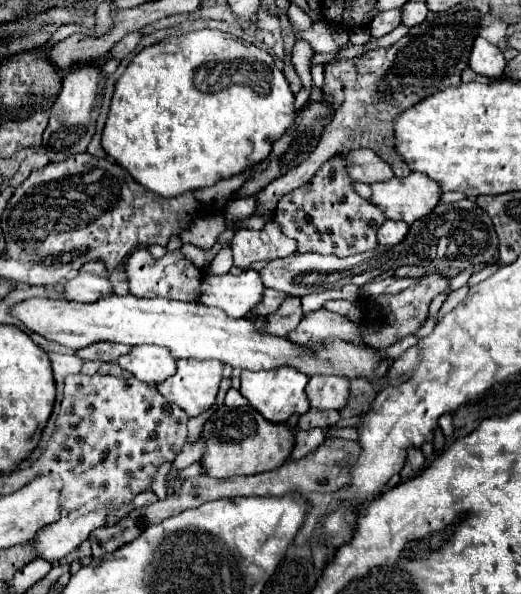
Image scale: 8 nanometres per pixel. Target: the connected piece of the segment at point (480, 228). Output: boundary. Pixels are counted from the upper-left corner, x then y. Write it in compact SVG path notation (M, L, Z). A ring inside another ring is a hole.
M464 198L458 202L440 202L436 210L428 216L416 220L410 226L410 232L402 244L382 246L376 250L368 250L366 254L354 254L350 258L334 258L322 254L292 254L282 260L272 260L260 270L262 284L266 288L286 292L292 296L306 296L322 290L336 290L344 284L354 284L358 288L382 278L388 274L386 270L394 270L404 264L424 266L428 270L466 270L466 268L482 268L494 262L498 252L498 236L490 222L490 216L472 200Z

